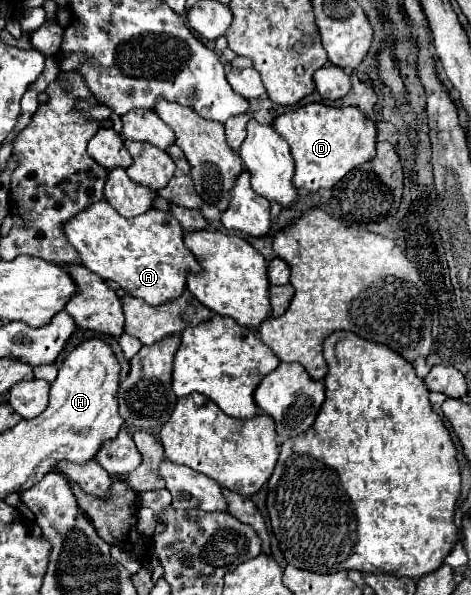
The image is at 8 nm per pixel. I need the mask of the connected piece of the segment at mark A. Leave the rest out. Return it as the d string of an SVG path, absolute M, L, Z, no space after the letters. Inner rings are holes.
M99 201L67 221L65 233L89 271L119 283L127 295L143 299L153 307L175 301L185 291L187 277L203 271L183 243L183 227L167 211L149 209L139 217L125 219L107 201Z

